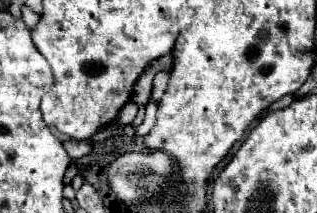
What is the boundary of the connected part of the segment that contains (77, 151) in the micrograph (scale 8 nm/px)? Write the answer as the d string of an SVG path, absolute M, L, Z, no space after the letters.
M67 140L67 142L63 142L63 146L71 158L87 156L93 150L93 142L89 142L89 140Z

